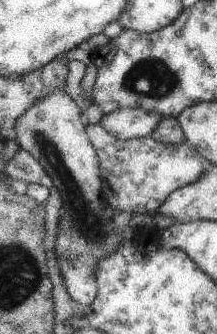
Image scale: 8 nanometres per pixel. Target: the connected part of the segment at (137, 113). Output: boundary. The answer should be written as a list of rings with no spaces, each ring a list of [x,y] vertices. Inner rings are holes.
[[[121,108],[103,113],[101,124],[107,131],[122,140],[151,136],[163,116],[141,108]]]

